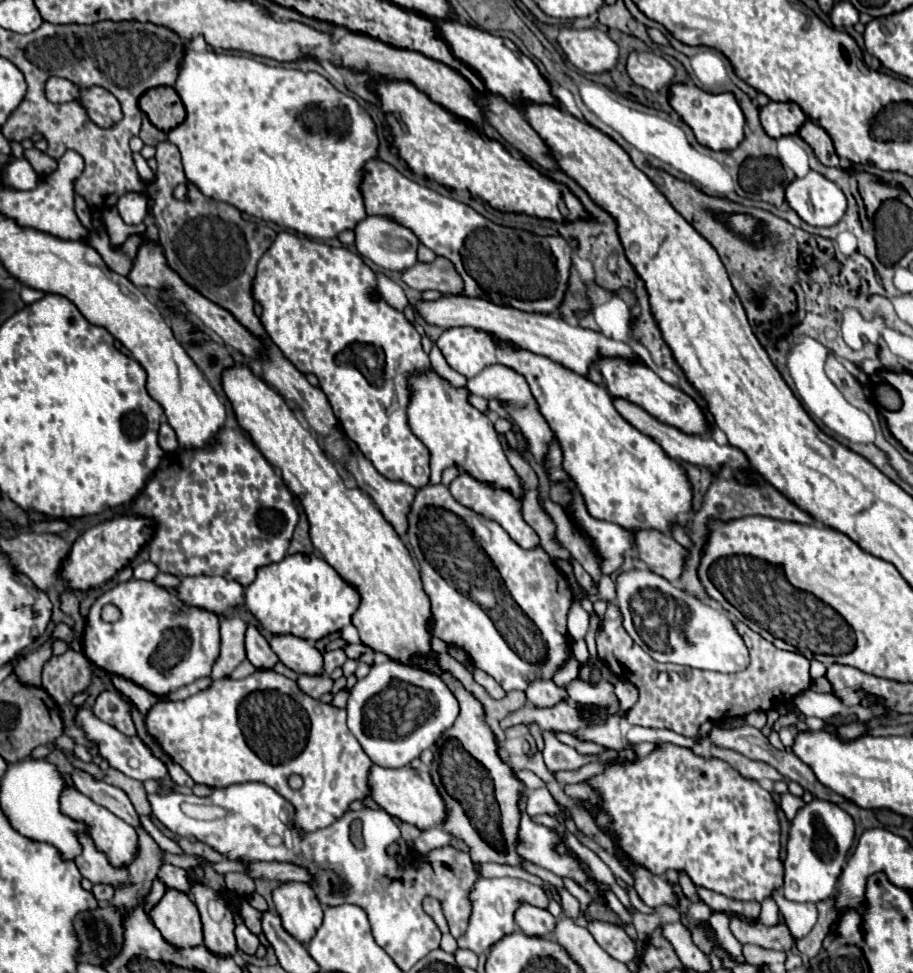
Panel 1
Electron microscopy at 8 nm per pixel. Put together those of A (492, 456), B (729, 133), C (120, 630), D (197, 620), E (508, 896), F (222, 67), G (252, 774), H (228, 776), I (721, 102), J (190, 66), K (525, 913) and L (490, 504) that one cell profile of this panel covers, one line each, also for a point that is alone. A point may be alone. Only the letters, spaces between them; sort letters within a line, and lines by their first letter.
A
B I
C D
E
F J
G H
K
L

